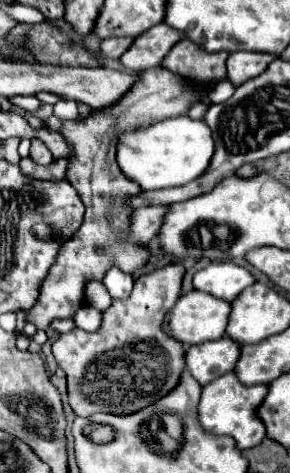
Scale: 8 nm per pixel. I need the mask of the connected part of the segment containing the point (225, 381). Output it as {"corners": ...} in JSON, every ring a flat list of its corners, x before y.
{"corners":[[227,373,211,381,209,385,203,387,201,401,199,401,199,421,201,421,203,431,213,433,213,435,233,437,239,451,259,445,265,437,265,429,263,429,263,423,255,417,255,409,261,405,265,395,267,395,265,385,255,385,247,389,245,385,239,385,239,381,235,381,233,373]]}

